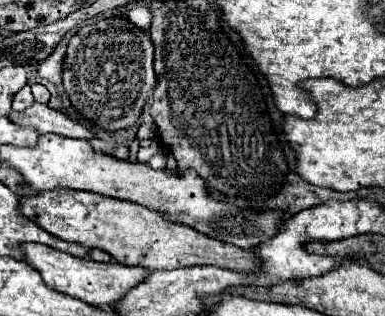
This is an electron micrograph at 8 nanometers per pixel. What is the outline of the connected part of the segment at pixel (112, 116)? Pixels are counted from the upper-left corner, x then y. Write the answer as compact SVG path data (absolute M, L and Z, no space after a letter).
M125 16L93 18L69 40L63 62L63 88L73 108L105 132L121 132L137 124L143 106L155 90L153 42L149 34Z

